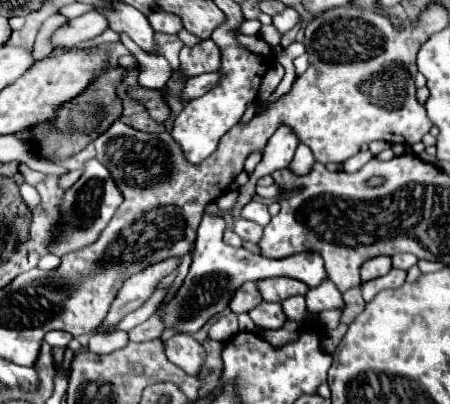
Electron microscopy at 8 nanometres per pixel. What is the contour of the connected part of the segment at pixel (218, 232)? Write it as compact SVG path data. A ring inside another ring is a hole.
M222 213L218 217L204 215L194 243L190 271L184 283L180 285L180 289L176 291L176 295L170 299L170 303L164 301L158 307L160 319L166 329L174 329L176 333L190 333L190 335L200 331L208 319L222 313L230 305L234 293L246 281L254 281L254 279L262 281L268 277L290 277L290 279L304 281L308 287L316 287L326 277L324 261L318 253L308 251L308 253L296 253L284 259L266 259L248 249L236 249L226 245L222 241L224 229L226 229L226 223L222 219Z

